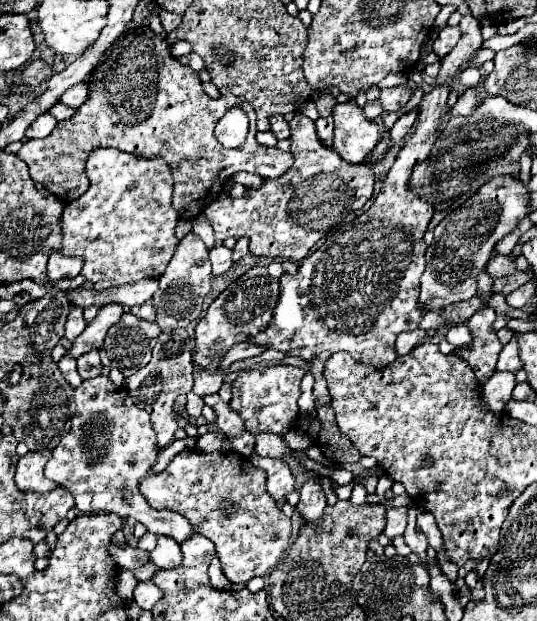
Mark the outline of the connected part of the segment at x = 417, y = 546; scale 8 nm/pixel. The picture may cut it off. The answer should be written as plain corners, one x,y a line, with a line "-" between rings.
414,506
408,508
410,520
408,520
408,528
406,528
406,532
404,532
406,544
408,544
408,546
412,548
412,552
418,554
422,560
426,560
426,562
436,562
436,558
428,558
428,556
426,556
428,540
426,540
426,536
424,536
422,532
416,530
416,512
418,512
418,508
414,508

